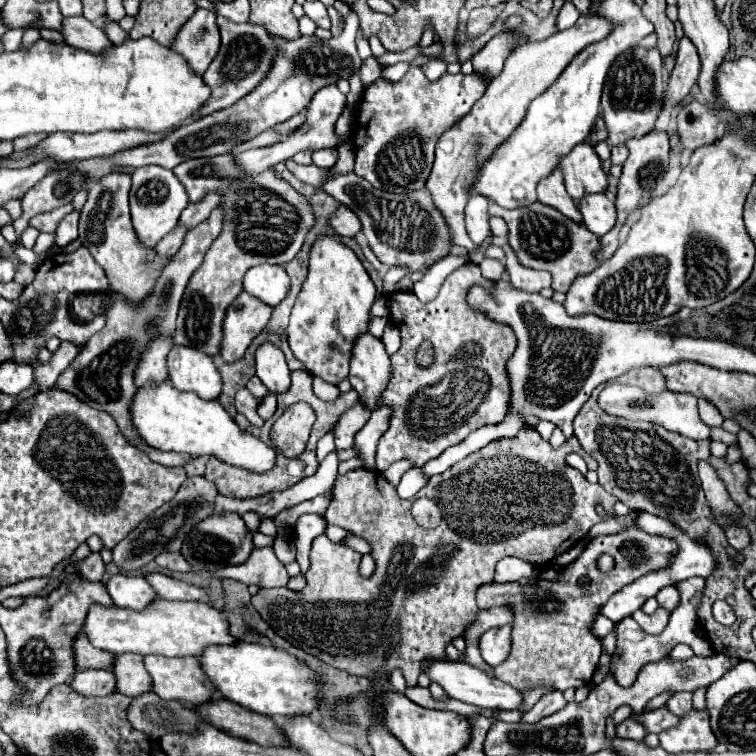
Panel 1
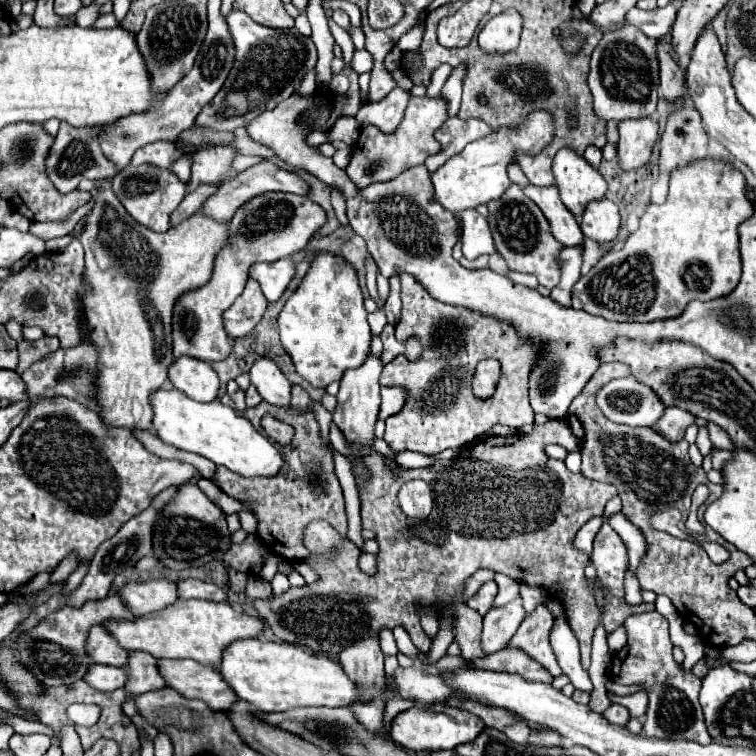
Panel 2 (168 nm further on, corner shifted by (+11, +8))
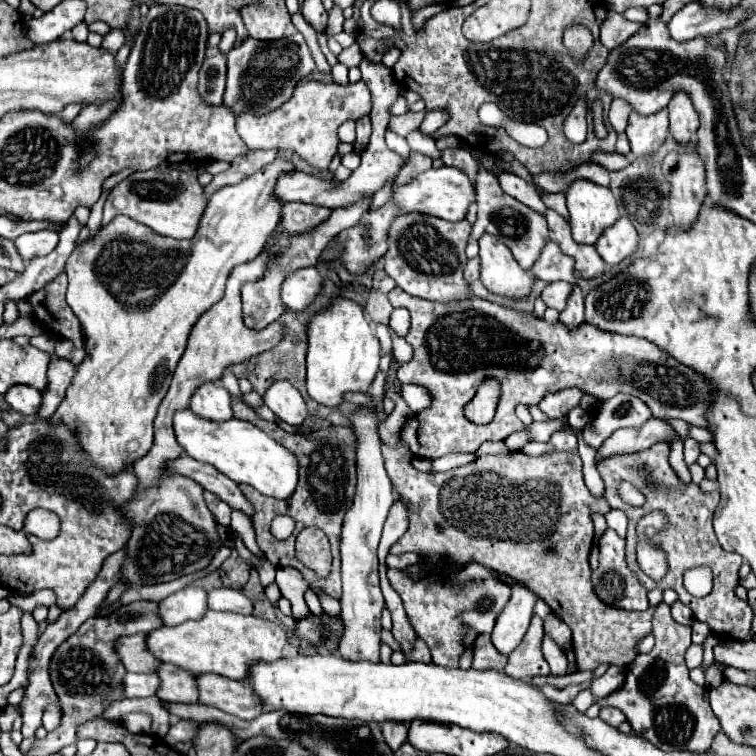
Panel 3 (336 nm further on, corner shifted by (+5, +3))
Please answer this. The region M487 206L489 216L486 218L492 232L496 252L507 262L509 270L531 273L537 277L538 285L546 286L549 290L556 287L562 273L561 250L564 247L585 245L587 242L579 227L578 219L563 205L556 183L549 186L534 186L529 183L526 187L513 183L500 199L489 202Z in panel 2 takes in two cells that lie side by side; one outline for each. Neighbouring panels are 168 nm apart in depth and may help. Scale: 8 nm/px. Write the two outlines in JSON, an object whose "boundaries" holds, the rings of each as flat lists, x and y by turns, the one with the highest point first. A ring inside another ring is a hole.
{"boundaries":[[[513,183,500,199,489,202,487,206,489,216,486,218,496,252,507,262,509,270,531,273,537,277,538,285,546,286,549,290,556,287,562,273,560,252,564,245,555,238,549,220,537,204,525,195,522,187]],[[529,183,522,190,545,214,558,242,562,242,564,247,586,244,587,239,581,232,578,219,563,205,556,183,549,186,534,186]]]}

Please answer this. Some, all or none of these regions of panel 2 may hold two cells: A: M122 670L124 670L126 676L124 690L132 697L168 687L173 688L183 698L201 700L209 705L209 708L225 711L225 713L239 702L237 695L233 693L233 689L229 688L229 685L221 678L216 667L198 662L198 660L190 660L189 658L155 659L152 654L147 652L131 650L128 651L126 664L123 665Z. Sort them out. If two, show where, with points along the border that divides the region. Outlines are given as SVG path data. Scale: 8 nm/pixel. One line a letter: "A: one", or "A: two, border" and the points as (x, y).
A: two, border (157, 659), (158, 672), (166, 686)

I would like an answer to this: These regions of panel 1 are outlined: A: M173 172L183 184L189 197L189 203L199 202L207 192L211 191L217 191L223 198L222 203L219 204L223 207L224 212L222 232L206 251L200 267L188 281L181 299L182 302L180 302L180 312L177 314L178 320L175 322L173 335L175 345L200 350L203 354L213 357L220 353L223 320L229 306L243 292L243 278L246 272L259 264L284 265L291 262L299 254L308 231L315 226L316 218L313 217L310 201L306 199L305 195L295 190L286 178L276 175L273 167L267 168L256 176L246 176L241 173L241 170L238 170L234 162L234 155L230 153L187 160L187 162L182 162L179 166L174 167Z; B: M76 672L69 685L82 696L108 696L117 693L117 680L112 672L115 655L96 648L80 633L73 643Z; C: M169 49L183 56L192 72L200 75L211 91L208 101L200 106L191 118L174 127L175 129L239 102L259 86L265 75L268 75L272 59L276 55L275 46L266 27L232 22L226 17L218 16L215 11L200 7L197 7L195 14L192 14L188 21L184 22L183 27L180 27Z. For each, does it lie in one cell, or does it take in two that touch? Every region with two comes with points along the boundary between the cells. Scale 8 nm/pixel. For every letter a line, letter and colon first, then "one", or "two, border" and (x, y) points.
A: one
B: two, border (110, 669), (90, 668), (76, 671)
C: two, border (218, 16), (216, 25), (220, 37), (219, 47), (201, 77)

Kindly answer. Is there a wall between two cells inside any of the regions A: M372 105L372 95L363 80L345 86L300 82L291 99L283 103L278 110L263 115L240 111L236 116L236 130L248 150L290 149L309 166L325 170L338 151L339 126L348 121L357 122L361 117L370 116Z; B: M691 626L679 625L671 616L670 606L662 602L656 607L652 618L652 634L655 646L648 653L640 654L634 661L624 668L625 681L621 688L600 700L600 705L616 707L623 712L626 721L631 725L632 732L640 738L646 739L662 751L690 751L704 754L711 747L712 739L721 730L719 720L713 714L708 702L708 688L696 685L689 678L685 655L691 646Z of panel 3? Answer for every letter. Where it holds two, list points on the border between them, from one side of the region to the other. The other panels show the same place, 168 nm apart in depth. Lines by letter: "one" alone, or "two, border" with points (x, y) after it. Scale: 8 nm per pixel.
A: one
B: one

